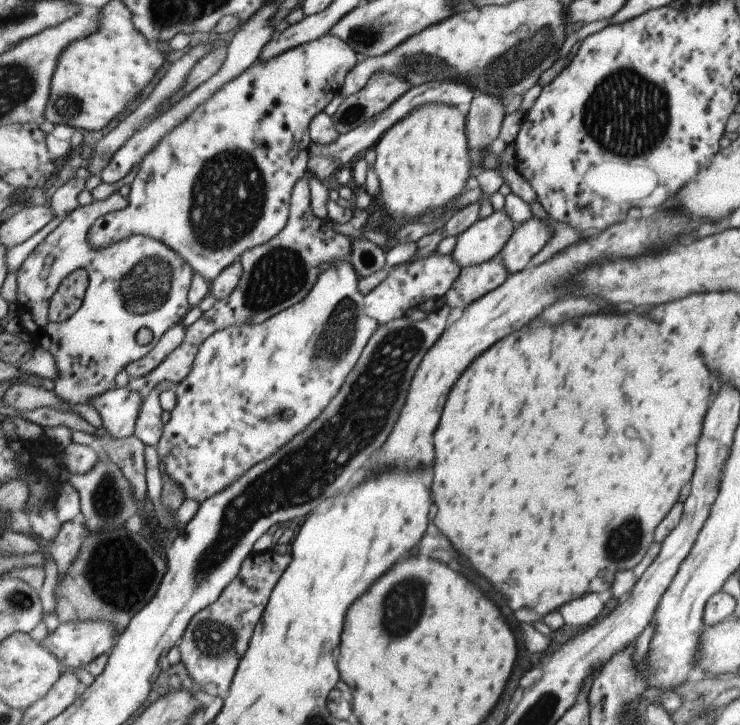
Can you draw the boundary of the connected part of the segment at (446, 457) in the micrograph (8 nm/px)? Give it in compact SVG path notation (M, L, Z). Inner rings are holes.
M647 314L583 316L583 320L569 320L569 324L557 328L523 328L507 336L507 340L499 340L499 344L495 344L491 352L479 356L467 370L467 376L455 384L455 392L451 392L443 412L443 424L439 424L439 432L435 434L437 460L433 468L433 494L439 504L435 522L457 550L493 582L497 592L511 596L515 608L521 608L527 602L541 614L547 614L567 600L589 592L609 593L617 571L629 570L639 564L645 550L651 546L655 527L672 506L683 500L683 488L687 488L694 478L696 444L713 397L699 344L699 338L676 338L676 344L671 344L671 340L659 332L659 324L649 320Z

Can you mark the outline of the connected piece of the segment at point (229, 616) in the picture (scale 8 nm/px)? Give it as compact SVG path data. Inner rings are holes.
M273 551L251 553L243 563L239 576L222 592L219 600L191 619L179 645L182 661L186 664L191 678L200 686L201 692L213 698L227 696L233 676L253 638L255 624L261 622L272 592L290 567L291 561L291 551L284 555Z

